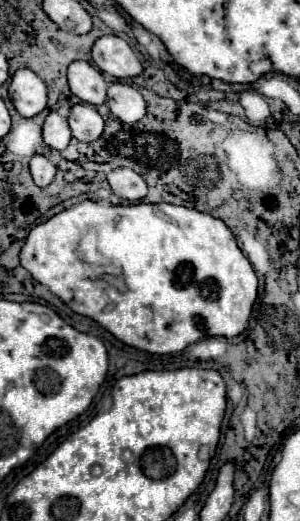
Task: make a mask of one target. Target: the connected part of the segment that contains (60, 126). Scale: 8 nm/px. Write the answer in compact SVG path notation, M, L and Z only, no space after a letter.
M49 112L49 116L45 118L45 124L43 124L43 140L53 150L59 150L59 152L65 150L71 140L71 130L69 130L67 118L59 116L57 112Z

